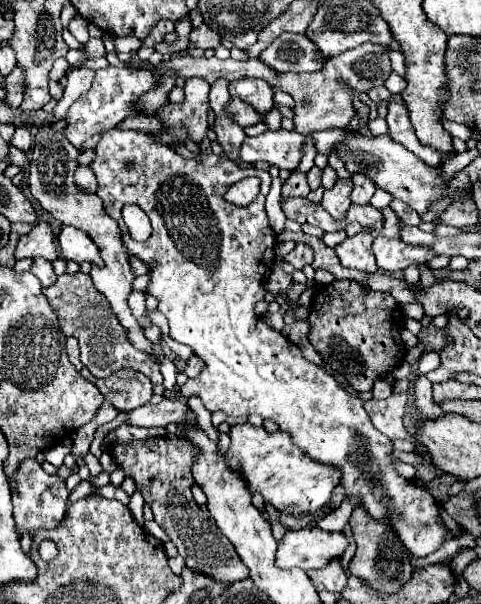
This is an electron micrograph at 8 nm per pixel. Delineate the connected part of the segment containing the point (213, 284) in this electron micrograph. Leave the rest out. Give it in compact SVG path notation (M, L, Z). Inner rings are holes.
M107 131L93 151L97 157L91 163L91 169L99 183L97 195L101 197L105 211L117 219L127 251L141 257L141 261L149 265L151 285L147 291L159 299L159 311L169 321L171 339L189 345L191 351L205 363L201 375L197 379L189 379L181 387L181 395L197 395L209 411L225 411L229 417L249 417L251 413L259 413L263 419L273 419L279 429L293 435L293 443L309 457L339 467L343 471L341 485L345 487L347 497L359 495L359 505L369 509L373 519L391 523L413 557L427 557L433 553L445 541L445 529L439 523L437 503L425 487L401 477L393 469L393 443L373 427L367 411L363 409L363 401L343 391L325 369L303 359L299 347L285 339L279 331L261 325L261 319L253 311L253 305L263 301L263 279L275 259L275 231L269 227L265 213L265 197L269 193L271 175L263 169L241 169L233 161L215 155L185 159L167 145L155 143L151 135L141 131ZM245 177L261 179L261 189L255 201L247 207L227 203L223 195L231 185ZM127 203L139 205L153 223L153 233L143 243L131 241L125 231L121 209Z

